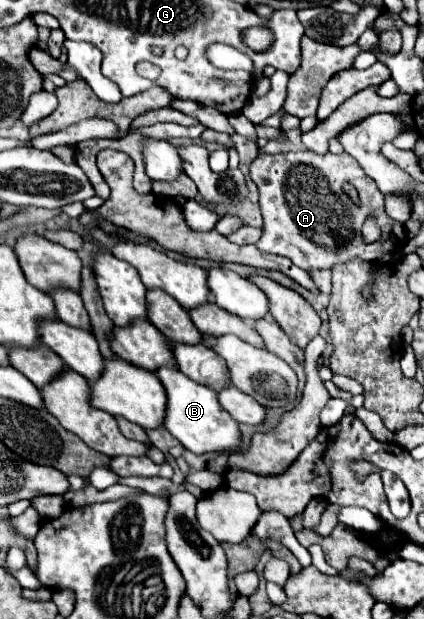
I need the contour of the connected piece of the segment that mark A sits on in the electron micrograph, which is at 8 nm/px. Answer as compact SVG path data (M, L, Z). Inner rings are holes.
M296 151L262 155L252 161L250 177L258 185L264 222L264 232L256 247L264 253L284 255L304 271L332 269L332 265L350 261L352 257L374 263L382 257L380 249L384 241L394 235L398 225L392 221L392 217L388 217L384 209L384 195L376 183L348 153L316 155L312 151ZM344 183L350 183L354 189L358 189L358 203L344 193ZM370 213L378 217L378 225L384 229L382 239L374 243L366 243L360 233Z

